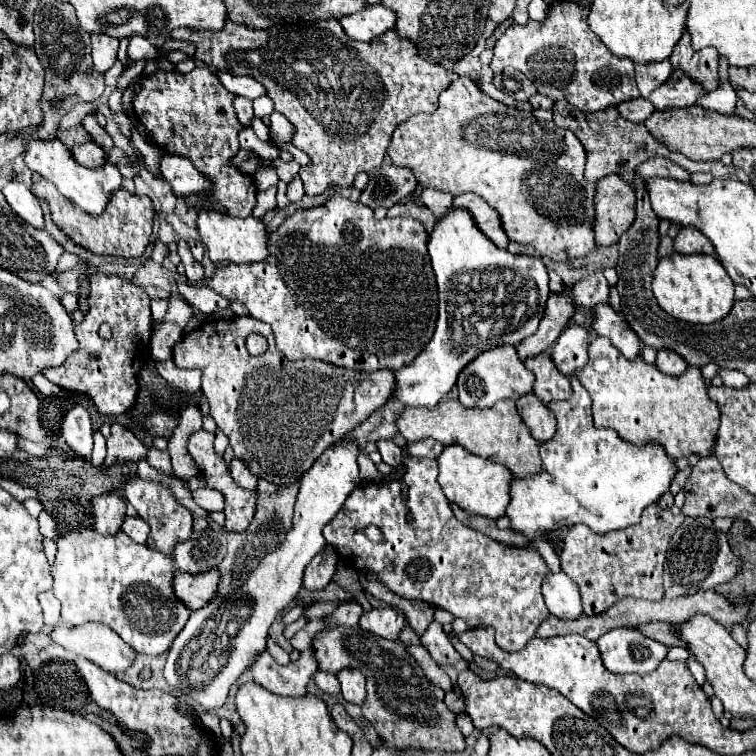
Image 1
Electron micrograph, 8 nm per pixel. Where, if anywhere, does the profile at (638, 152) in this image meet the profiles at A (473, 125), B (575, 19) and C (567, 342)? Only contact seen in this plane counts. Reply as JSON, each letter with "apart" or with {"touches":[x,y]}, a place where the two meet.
{"A":{"touches":[582,146]},"B":{"touches":[580,109]},"C":"apart"}

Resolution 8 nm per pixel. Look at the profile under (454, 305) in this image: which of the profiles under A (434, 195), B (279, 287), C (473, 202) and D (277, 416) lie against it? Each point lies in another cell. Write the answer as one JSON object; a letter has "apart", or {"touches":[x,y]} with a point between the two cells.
{"A":{"touches":[445,214]},"B":{"touches":[436,307]},"C":{"touches":[478,228]},"D":{"touches":[395,386]}}

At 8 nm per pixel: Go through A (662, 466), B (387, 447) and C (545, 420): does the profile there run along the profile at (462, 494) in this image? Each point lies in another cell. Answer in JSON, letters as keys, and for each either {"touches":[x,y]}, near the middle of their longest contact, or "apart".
{"A":{"touches":[509,495]},"B":"apart","C":"apart"}

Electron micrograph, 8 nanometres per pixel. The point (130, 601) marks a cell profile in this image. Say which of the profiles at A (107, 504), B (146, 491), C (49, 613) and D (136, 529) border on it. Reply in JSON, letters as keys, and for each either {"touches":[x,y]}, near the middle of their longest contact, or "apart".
{"A":{"touches":[105,534]},"B":{"touches":[157,550]},"C":{"touches":[60,604]},"D":{"touches":[131,538]}}

